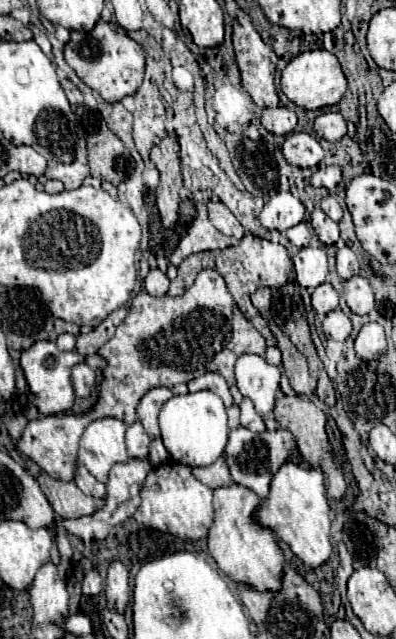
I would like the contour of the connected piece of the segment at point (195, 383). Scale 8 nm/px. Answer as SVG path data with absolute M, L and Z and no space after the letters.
M205 373L205 375L189 381L187 385L189 385L189 391L191 393L193 391L201 391L201 389L209 389L209 391L217 393L223 399L225 407L231 407L233 405L233 397L229 393L229 385L227 385L227 381L219 373Z

